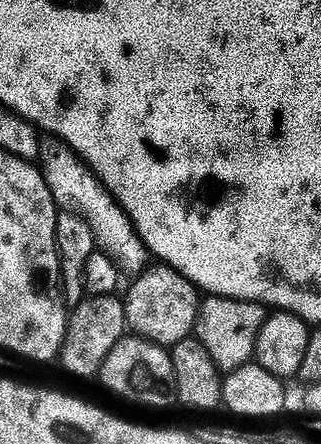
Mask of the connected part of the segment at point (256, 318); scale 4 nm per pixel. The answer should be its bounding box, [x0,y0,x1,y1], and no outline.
[194,296,269,375]

